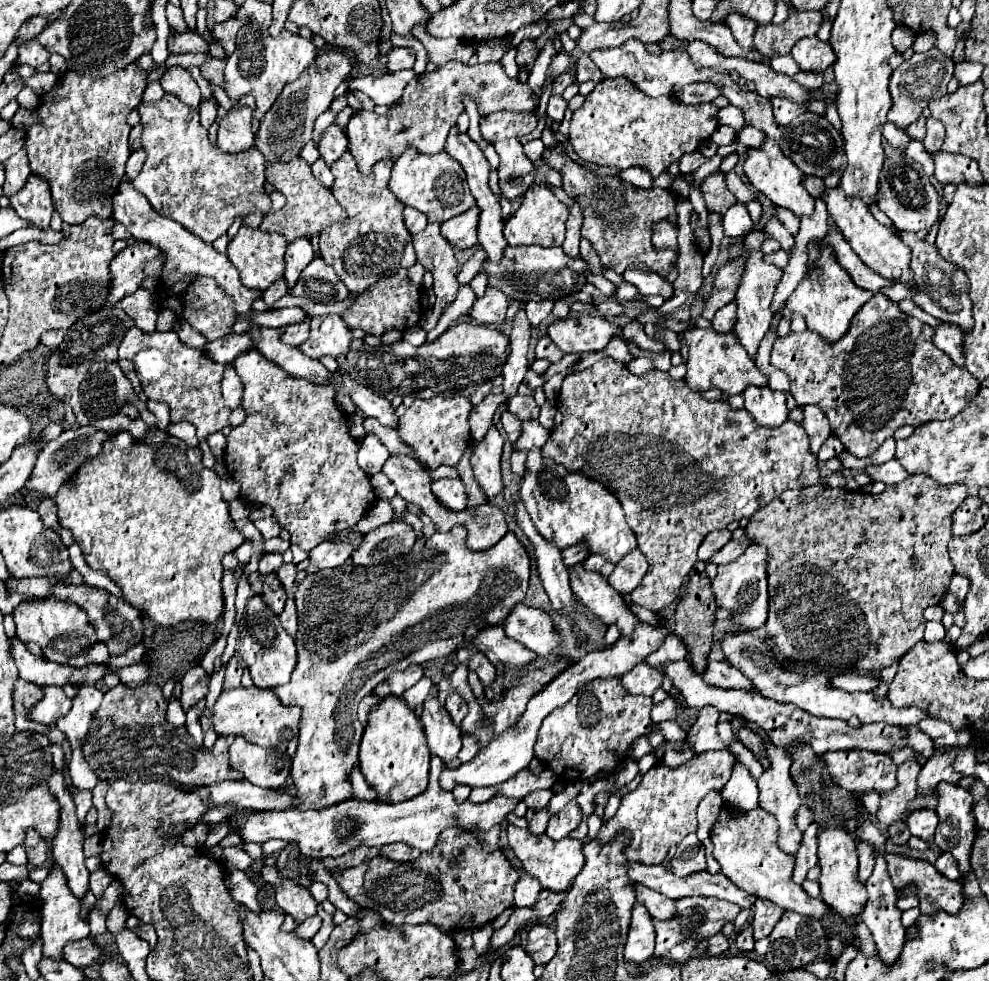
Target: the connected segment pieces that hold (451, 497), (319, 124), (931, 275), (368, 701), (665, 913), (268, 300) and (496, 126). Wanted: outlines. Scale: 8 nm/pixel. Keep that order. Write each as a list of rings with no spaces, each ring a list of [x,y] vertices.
[[[444,477],[444,479],[434,481],[432,491],[452,511],[462,511],[466,507],[468,493],[466,493],[462,479],[458,477]]]
[[[324,111],[322,113],[322,117],[316,121],[316,125],[314,125],[314,131],[312,131],[312,139],[318,143],[320,141],[320,137],[322,137],[322,133],[334,123],[334,117],[336,117],[336,113],[330,113],[330,111]]]
[[[900,233],[902,241],[908,243],[908,247],[912,249],[912,259],[926,259],[926,281],[924,283],[914,283],[918,287],[918,293],[916,295],[910,295],[908,287],[904,285],[892,285],[888,289],[884,289],[884,293],[892,299],[892,301],[898,301],[898,299],[912,299],[918,307],[922,307],[926,313],[930,313],[932,317],[936,319],[942,319],[942,321],[948,321],[948,323],[954,323],[958,325],[962,331],[970,331],[972,329],[972,303],[968,299],[968,277],[952,263],[944,261],[940,257],[940,253],[936,251],[934,245],[926,245],[922,239],[918,239],[914,233]]]
[[[368,693],[368,697],[364,697],[364,699],[360,701],[360,705],[358,705],[358,719],[360,719],[362,725],[368,723],[368,713],[372,711],[374,703],[382,703],[382,701],[384,701],[384,697],[380,697],[380,695],[376,695],[376,693]]]
[[[634,883],[634,893],[636,893],[636,899],[640,903],[644,903],[644,907],[650,911],[652,917],[656,917],[656,919],[674,917],[676,909],[674,909],[672,899],[668,899],[668,897],[660,895],[658,891],[652,891],[652,889],[644,887],[644,885],[638,885],[638,883]]]
[[[278,279],[276,283],[272,283],[272,287],[268,287],[268,291],[262,293],[262,299],[268,307],[272,307],[282,295],[288,293],[288,287],[286,287],[286,281],[284,279]]]
[[[498,111],[480,119],[480,135],[488,143],[496,143],[500,139],[520,137],[536,129],[534,113],[516,113],[516,111]]]

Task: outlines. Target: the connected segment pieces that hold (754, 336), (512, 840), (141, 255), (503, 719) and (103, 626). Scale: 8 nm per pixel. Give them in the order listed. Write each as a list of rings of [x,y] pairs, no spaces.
[[[752,249],[748,251],[748,257],[744,259],[744,273],[742,273],[742,279],[736,287],[736,297],[734,297],[734,303],[738,305],[738,321],[736,321],[736,327],[734,327],[734,333],[738,337],[738,341],[742,343],[742,347],[748,351],[748,355],[752,359],[756,359],[756,351],[758,351],[758,345],[760,341],[764,339],[768,327],[770,327],[770,321],[772,321],[772,297],[774,297],[774,291],[782,279],[782,269],[778,269],[776,265],[772,263],[766,263],[762,259],[762,251],[758,249]]]
[[[508,825],[508,843],[510,843],[512,851],[516,853],[516,857],[522,861],[526,873],[530,873],[534,879],[538,879],[542,889],[548,889],[548,891],[566,891],[568,885],[572,883],[572,879],[584,867],[582,843],[572,837],[552,841],[544,833],[532,835],[526,829],[520,829],[516,825]]]
[[[148,243],[128,245],[122,249],[110,263],[112,291],[108,291],[104,307],[114,307],[124,295],[132,295],[140,287],[142,279],[156,277],[162,263],[162,253]]]
[[[564,659],[548,663],[546,667],[532,671],[532,675],[526,675],[526,677],[518,679],[506,695],[502,695],[500,699],[492,701],[492,703],[488,703],[484,699],[484,687],[478,683],[478,675],[474,671],[468,671],[468,683],[472,687],[472,693],[480,699],[484,715],[494,723],[496,735],[500,735],[510,725],[514,725],[516,719],[524,713],[524,707],[526,707],[528,699],[532,695],[536,695],[548,681],[552,681],[556,675],[560,675],[566,667],[568,665],[566,665]]]
[[[56,579],[56,583],[52,583],[52,595],[58,597],[60,601],[74,603],[88,613],[88,621],[92,623],[98,641],[108,647],[110,655],[122,655],[130,647],[140,643],[142,633],[144,633],[142,617],[126,599],[120,599],[120,597],[108,593],[106,589],[98,589],[98,587],[92,587],[86,583],[84,583],[84,587],[76,587],[76,583],[64,583],[64,579]]]

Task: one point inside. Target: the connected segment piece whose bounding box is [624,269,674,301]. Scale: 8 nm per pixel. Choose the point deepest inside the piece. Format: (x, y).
(648, 283)

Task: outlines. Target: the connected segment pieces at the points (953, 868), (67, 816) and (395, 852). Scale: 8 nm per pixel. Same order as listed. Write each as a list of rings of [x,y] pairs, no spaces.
[[[946,851],[946,853],[942,853],[940,857],[938,857],[938,861],[934,863],[934,867],[942,873],[942,875],[946,875],[948,879],[960,879],[962,877],[962,873],[960,873],[960,869],[958,869],[958,863],[956,863],[956,859]]]
[[[54,771],[50,781],[50,791],[60,803],[60,829],[52,843],[52,855],[56,865],[62,867],[68,887],[76,897],[82,897],[88,891],[88,869],[84,867],[84,853],[82,843],[84,837],[80,833],[80,825],[76,819],[76,807],[70,793],[64,787],[64,775]]]
[[[396,843],[396,845],[384,845],[380,847],[380,857],[392,859],[392,861],[412,861],[420,855],[420,851],[416,851],[414,847],[408,847],[406,843]]]

